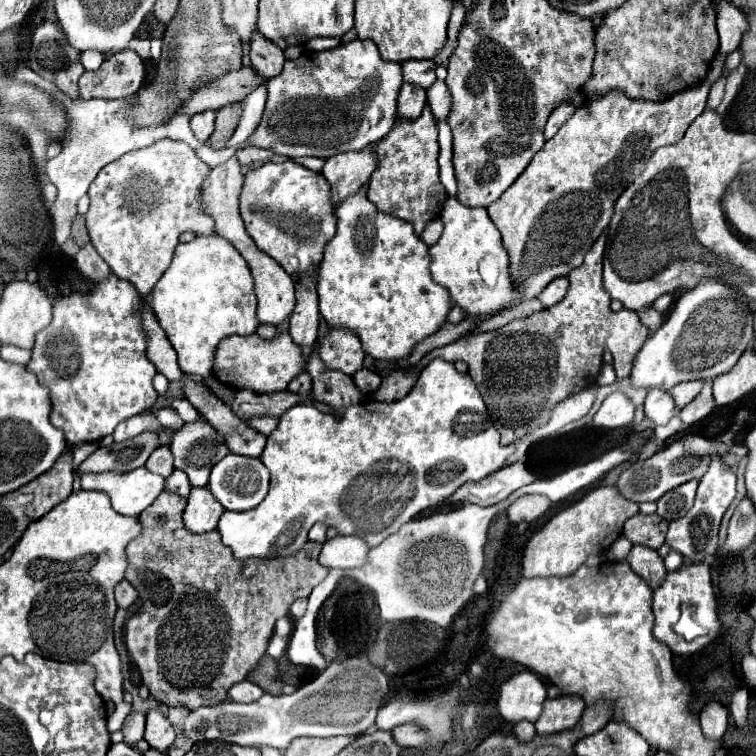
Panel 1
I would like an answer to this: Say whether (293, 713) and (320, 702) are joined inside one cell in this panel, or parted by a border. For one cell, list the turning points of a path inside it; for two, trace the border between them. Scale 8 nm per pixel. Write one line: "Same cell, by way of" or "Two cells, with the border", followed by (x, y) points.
Same cell, by way of (306, 707)

